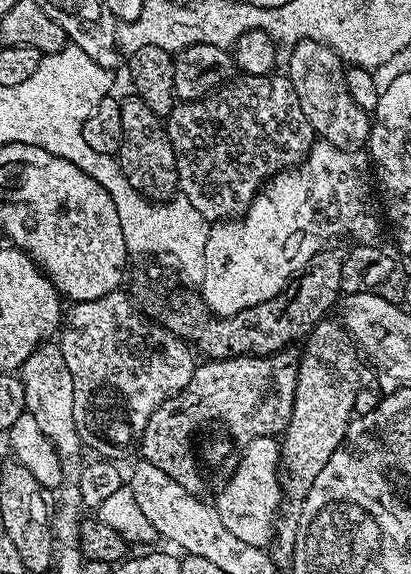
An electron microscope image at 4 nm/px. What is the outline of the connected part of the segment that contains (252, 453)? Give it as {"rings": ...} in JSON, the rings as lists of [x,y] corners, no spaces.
{"rings":[[[275,437],[245,442],[235,462],[236,471],[229,476],[228,483],[217,492],[214,499],[218,520],[222,520],[230,533],[245,544],[267,547],[274,538],[272,517],[276,514],[276,505],[282,502],[280,442]]]}

